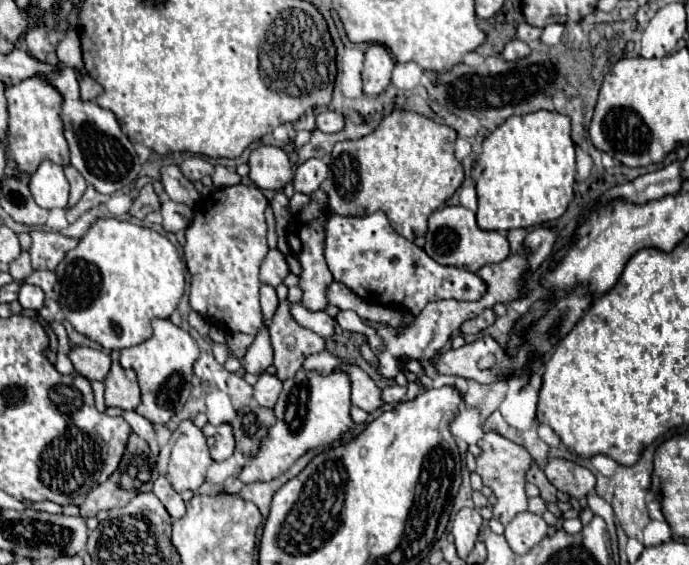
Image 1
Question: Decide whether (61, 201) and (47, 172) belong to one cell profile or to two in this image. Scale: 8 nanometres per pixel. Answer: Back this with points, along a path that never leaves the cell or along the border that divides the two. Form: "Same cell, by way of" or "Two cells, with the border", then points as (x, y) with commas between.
Same cell, by way of (50, 186)

